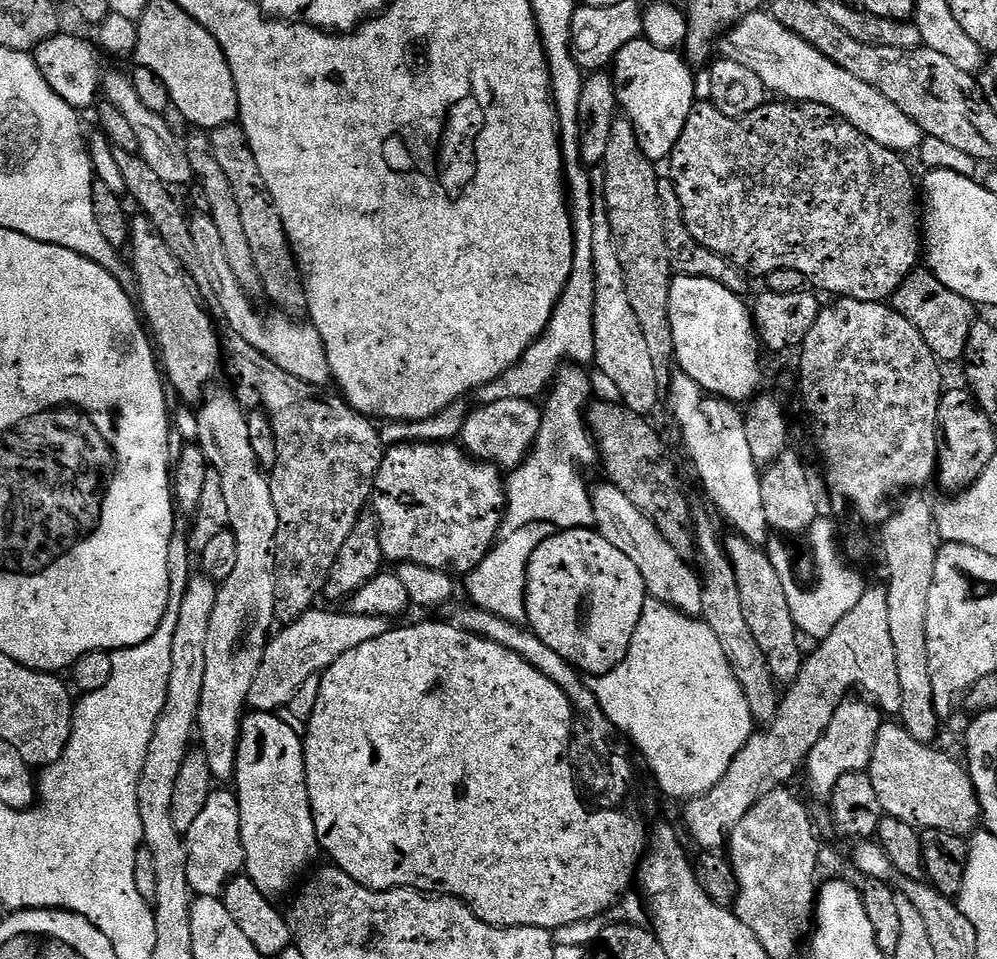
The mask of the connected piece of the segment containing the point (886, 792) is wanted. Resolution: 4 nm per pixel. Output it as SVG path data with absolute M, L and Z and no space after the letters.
M881 723L866 771L870 782L874 782L874 794L878 796L885 816L898 818L918 830L946 830L965 838L971 837L981 823L980 805L972 791L972 779L967 767L961 761L959 764L954 757L939 752L936 746L918 742L899 723Z

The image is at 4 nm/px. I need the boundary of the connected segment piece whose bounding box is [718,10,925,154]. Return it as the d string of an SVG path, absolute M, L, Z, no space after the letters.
M767 11L752 12L727 29L719 37L718 52L723 59L738 62L738 66L746 66L746 70L754 70L754 74L758 74L758 78L762 78L764 87L769 93L777 92L780 95L777 97L788 102L826 106L837 112L846 122L850 122L859 132L866 134L871 140L890 150L909 154L908 152L914 151L919 146L920 140L925 139L924 131L910 118L906 118L906 114L902 114L902 110L898 110L898 106L894 106L894 102L890 102L890 98L878 94L878 90L874 90L874 86L866 86L866 82L858 82L858 78L854 78L854 74L846 74L846 70L834 66L834 62L830 62L830 58L826 58L817 48L810 46L802 38L798 38L798 34L786 30L786 26L768 15Z

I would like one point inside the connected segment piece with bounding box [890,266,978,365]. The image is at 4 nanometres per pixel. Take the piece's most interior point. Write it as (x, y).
(944, 319)

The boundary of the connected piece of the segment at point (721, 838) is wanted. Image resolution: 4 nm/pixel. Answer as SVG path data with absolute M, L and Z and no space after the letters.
M868 586L865 592L862 594L862 598L859 599L858 604L854 606L852 610L836 626L834 630L829 632L829 636L824 640L819 641L815 645L816 649L812 653L810 651L807 653L806 659L803 661L801 666L801 672L798 674L795 681L792 684L787 685L786 691L788 693L783 693L780 696L780 704L776 707L776 713L774 718L769 724L763 725L759 730L753 731L752 737L742 746L742 750L738 750L738 754L734 758L734 762L726 774L722 774L722 780L718 782L716 786L710 789L710 791L702 794L701 796L695 797L687 801L686 807L688 808L684 812L684 816L688 819L688 830L692 834L692 840L697 844L697 849L703 850L705 848L724 848L726 841L729 836L731 836L734 826L738 826L738 822L742 822L742 818L746 818L746 814L750 810L750 806L754 806L754 802L758 802L758 798L764 795L769 788L773 786L784 786L789 782L788 779L795 774L796 770L807 761L810 750L814 750L814 746L818 742L818 738L822 738L826 734L826 726L830 726L830 718L834 718L834 714L838 710L840 704L845 703L846 695L840 688L848 687L864 687L872 688L866 693L867 699L871 703L875 704L877 708L880 709L881 713L888 714L898 714L902 710L902 690L898 688L898 662L894 659L894 642L890 639L890 622L888 621L888 612L886 610L886 594L888 593L887 587L880 586L880 588L874 588L874 586Z

